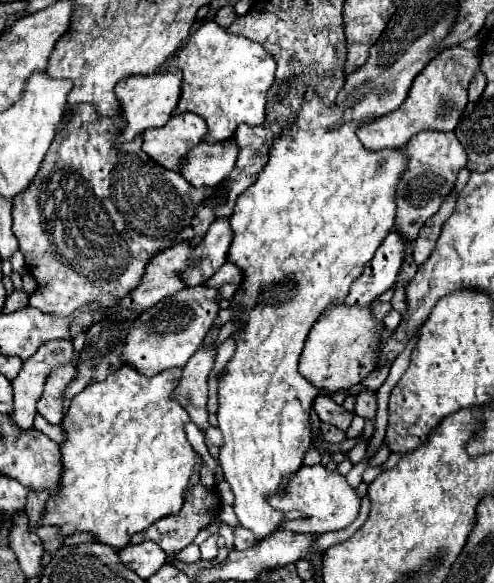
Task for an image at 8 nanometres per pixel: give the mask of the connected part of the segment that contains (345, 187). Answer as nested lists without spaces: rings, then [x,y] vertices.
[[[308,88],[306,94],[304,94],[304,102],[298,110],[298,116],[296,120],[290,124],[290,128],[282,130],[280,138],[274,140],[272,148],[270,148],[270,158],[268,158],[268,164],[262,168],[262,172],[258,174],[258,180],[256,184],[252,184],[236,202],[236,208],[234,208],[234,214],[230,216],[230,228],[232,228],[232,234],[234,234],[234,240],[230,244],[230,252],[226,256],[228,262],[236,264],[240,270],[242,270],[242,284],[240,288],[236,290],[236,294],[232,296],[232,310],[238,312],[232,316],[232,322],[238,324],[238,330],[234,332],[234,340],[236,340],[236,350],[232,354],[232,358],[228,360],[224,372],[222,372],[222,378],[220,378],[220,384],[218,384],[218,428],[222,430],[224,434],[224,446],[220,448],[220,466],[224,470],[224,478],[226,482],[232,486],[232,492],[236,496],[236,502],[234,502],[234,512],[240,520],[240,524],[248,530],[252,530],[258,538],[264,538],[268,534],[272,534],[280,522],[284,518],[298,518],[298,512],[290,512],[290,514],[284,514],[284,512],[278,512],[274,510],[266,496],[270,494],[278,494],[280,492],[280,484],[284,480],[284,476],[290,476],[294,474],[300,466],[302,466],[302,458],[306,454],[306,450],[312,446],[312,424],[310,424],[310,410],[312,410],[312,402],[314,398],[318,396],[318,390],[308,384],[306,378],[300,376],[298,372],[298,360],[300,360],[300,354],[302,354],[302,348],[304,348],[304,340],[310,332],[310,328],[314,326],[314,322],[320,318],[320,314],[336,304],[336,300],[344,300],[348,296],[348,290],[350,290],[350,284],[362,274],[364,266],[372,260],[376,248],[382,244],[382,240],[388,236],[388,232],[394,228],[394,218],[396,218],[396,202],[394,202],[394,194],[396,194],[396,184],[408,164],[406,156],[404,156],[404,150],[380,150],[380,152],[370,152],[362,146],[362,142],[358,140],[356,136],[356,128],[364,126],[362,122],[342,122],[342,112],[344,108],[342,106],[332,106],[332,108],[326,108],[324,102],[320,100],[320,96]]]

